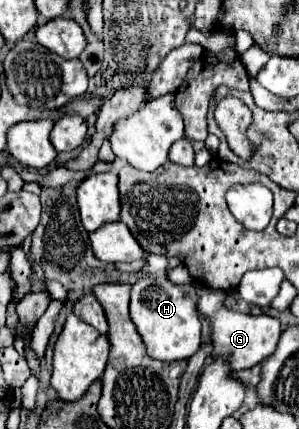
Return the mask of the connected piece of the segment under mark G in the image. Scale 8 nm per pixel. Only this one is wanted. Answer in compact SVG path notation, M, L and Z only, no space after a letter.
M204 288L202 290L202 300L198 304L198 312L208 320L210 324L210 342L212 342L212 358L226 358L230 368L242 370L242 368L252 368L266 360L278 344L280 338L280 320L260 314L244 314L244 312L234 312L224 306L224 290L212 290Z

